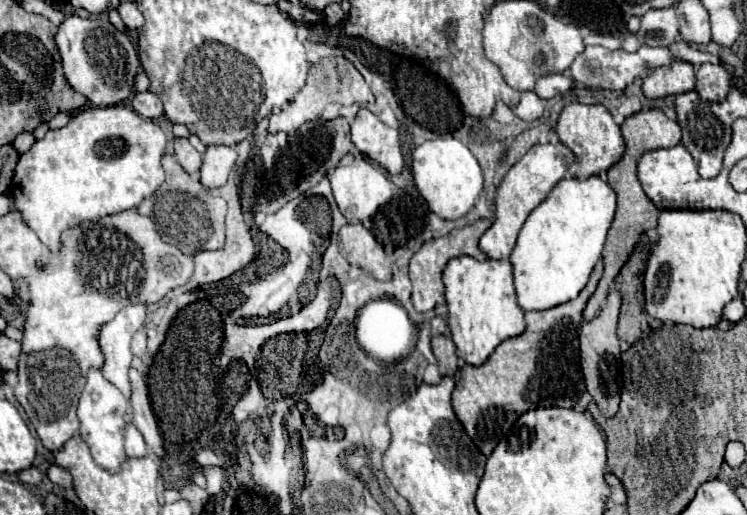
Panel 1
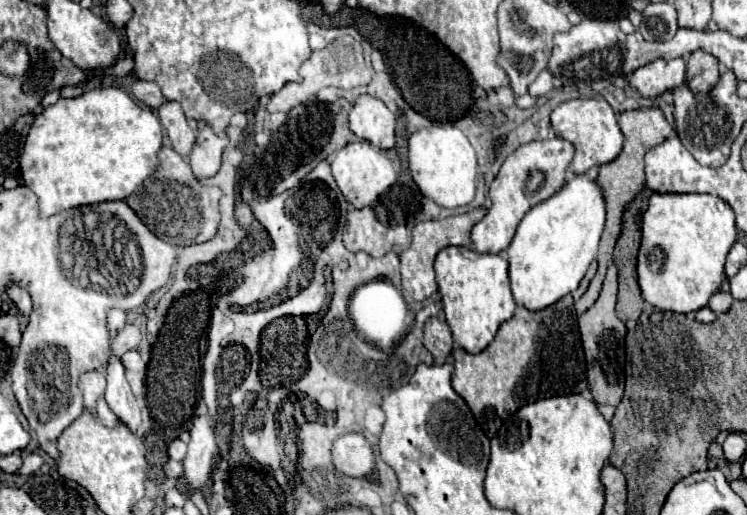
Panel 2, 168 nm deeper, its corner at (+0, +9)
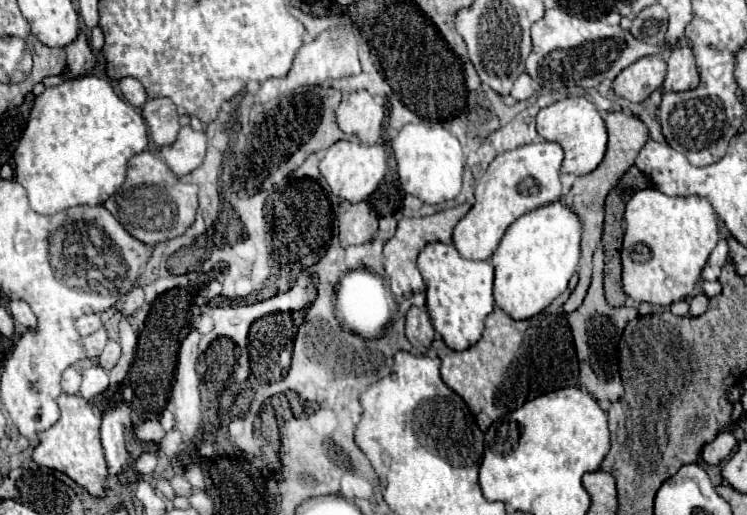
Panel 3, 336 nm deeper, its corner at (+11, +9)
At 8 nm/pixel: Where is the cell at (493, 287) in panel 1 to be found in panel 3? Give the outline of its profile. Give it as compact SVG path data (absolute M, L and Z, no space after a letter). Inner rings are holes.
M429 243L417 259L417 267L427 285L427 311L435 331L453 351L465 351L481 339L483 321L495 309L493 299L493 263L471 261L459 255L453 245Z

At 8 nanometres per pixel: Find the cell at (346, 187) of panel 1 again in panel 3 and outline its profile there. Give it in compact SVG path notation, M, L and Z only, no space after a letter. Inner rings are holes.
M337 141L331 145L321 161L321 175L329 183L333 195L345 201L365 201L379 187L387 173L385 151L381 145L361 145L355 141Z

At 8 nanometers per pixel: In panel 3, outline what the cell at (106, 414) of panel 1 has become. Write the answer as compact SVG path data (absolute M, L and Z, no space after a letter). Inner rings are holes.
M73 367L67 369L67 371L63 373L63 381L61 381L61 385L63 385L63 391L65 391L65 393L69 393L69 395L77 395L77 393L79 393L79 387L81 387L81 373L75 371Z

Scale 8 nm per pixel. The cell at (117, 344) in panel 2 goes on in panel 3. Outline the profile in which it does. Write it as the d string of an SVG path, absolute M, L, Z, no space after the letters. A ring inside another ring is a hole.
M101 327L99 331L95 331L93 335L87 335L83 337L83 345L87 349L87 357L89 359L97 359L101 353L103 353L103 347L107 345L111 333L107 331L107 327Z

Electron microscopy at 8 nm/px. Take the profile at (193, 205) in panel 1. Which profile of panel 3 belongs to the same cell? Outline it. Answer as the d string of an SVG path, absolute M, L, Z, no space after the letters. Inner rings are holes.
M143 151L129 159L127 179L117 193L105 201L105 209L109 209L133 237L155 247L157 243L183 235L185 229L193 225L197 213L197 191L197 185L181 183L157 153Z

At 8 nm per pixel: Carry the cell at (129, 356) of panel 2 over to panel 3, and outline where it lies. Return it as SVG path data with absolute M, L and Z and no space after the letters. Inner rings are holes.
M109 339L103 355L99 357L99 365L101 365L103 369L111 371L111 369L115 367L115 363L119 361L119 357L121 357L121 347L119 347L119 343L113 341L113 339Z

